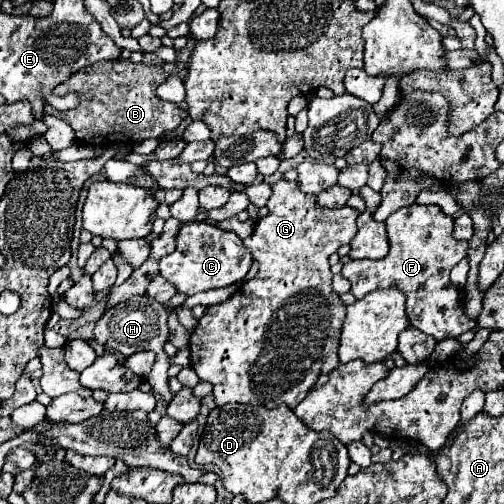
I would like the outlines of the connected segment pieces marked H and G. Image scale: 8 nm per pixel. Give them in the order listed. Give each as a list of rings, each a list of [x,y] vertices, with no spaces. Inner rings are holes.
[[[142,295],[142,297],[134,297],[134,299],[128,299],[126,303],[118,305],[118,307],[112,307],[108,309],[96,323],[94,327],[94,339],[100,343],[100,345],[106,345],[108,349],[116,349],[124,355],[132,355],[132,353],[138,353],[138,351],[156,351],[162,353],[164,349],[164,343],[168,339],[168,325],[166,325],[166,319],[168,319],[168,311],[164,305],[160,303],[154,303],[150,297]]]
[[[280,179],[272,185],[272,197],[268,199],[266,207],[268,215],[258,219],[254,233],[244,239],[244,247],[260,265],[258,275],[252,281],[240,285],[240,289],[228,301],[208,307],[206,315],[200,319],[200,329],[194,329],[190,335],[192,367],[202,381],[214,385],[214,399],[218,407],[228,403],[278,407],[286,403],[290,409],[294,409],[322,373],[330,373],[340,365],[338,347],[346,305],[332,291],[332,271],[328,257],[344,243],[354,239],[356,217],[360,213],[348,205],[338,211],[326,211],[318,207],[316,195],[300,191],[298,181],[286,179]]]

